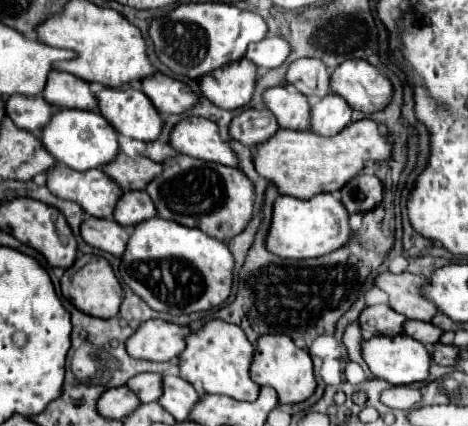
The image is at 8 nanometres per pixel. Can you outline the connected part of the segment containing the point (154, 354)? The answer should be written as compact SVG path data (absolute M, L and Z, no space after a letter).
M150 320L144 322L142 328L138 328L126 340L126 350L132 358L168 362L176 360L182 354L186 346L186 336L190 334L192 330L188 326L178 326L164 320Z

